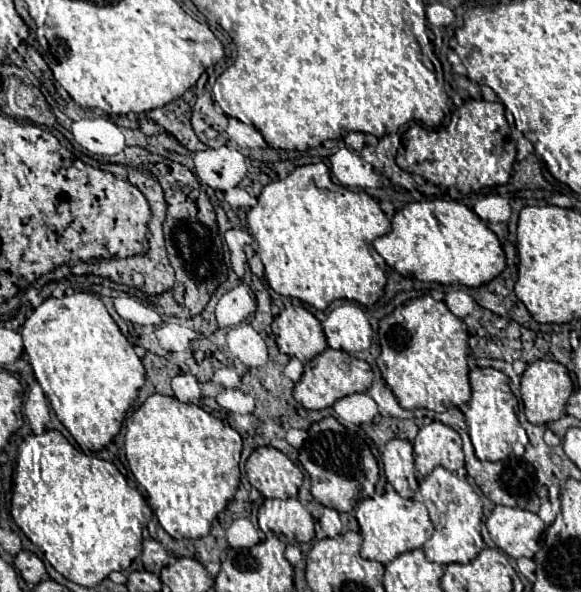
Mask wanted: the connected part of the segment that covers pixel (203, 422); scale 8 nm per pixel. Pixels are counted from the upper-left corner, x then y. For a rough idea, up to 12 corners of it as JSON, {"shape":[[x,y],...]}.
{"shape":[[152,394],[124,450],[160,526],[210,534],[240,484],[242,438]]}

